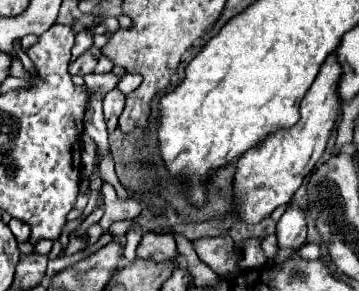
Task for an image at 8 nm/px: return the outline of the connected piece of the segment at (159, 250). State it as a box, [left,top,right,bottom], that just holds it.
[137,232,177,260]

